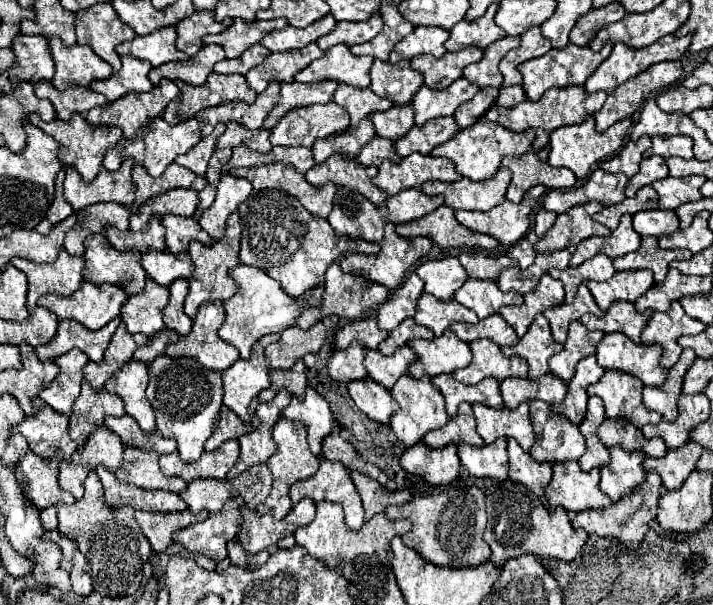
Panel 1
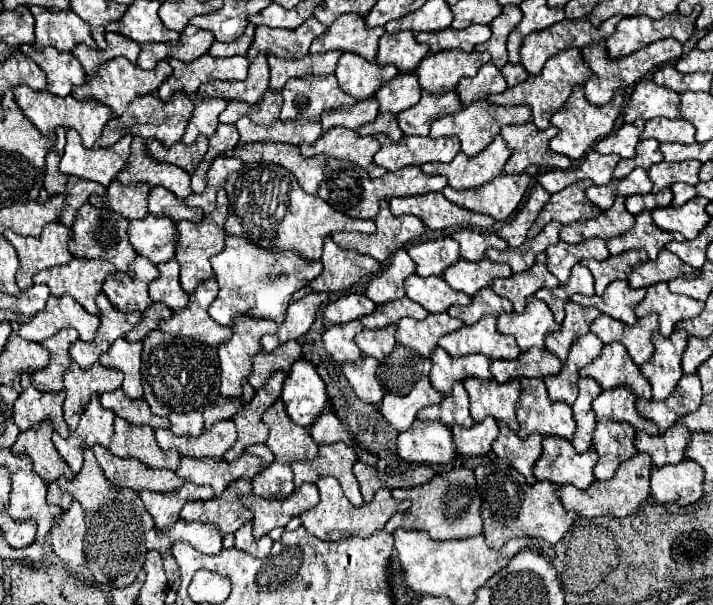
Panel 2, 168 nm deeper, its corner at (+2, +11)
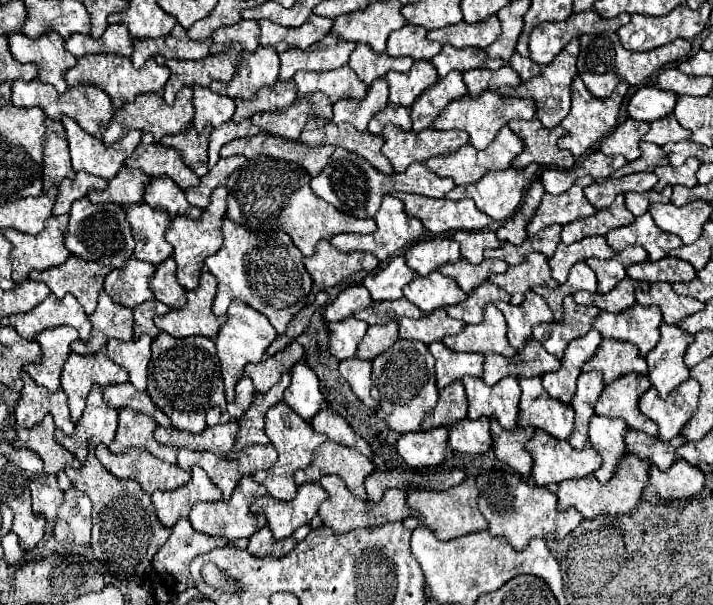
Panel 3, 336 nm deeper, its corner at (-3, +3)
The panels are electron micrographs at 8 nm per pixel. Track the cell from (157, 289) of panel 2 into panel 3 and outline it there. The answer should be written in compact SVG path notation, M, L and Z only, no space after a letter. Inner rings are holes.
M167 257L163 263L155 267L153 277L149 279L149 289L153 291L157 301L169 307L181 307L185 303L185 289L177 285L177 279L175 279L175 259L173 257Z

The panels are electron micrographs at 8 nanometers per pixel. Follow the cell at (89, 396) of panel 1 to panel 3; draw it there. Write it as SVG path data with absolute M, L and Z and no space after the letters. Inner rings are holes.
M99 349L89 357L79 353L69 353L61 371L61 389L69 399L73 423L77 423L77 419L81 417L85 409L85 397L93 383L99 383L103 387L103 385L115 385L125 381L129 381L127 371L115 365L107 357L105 349Z

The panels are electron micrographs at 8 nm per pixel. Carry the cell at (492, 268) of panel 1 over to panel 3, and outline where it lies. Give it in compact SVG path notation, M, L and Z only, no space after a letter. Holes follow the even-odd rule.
M491 229L483 231L457 231L453 239L461 245L461 255L471 263L477 265L483 261L485 249L497 249L503 243L497 239L497 235Z

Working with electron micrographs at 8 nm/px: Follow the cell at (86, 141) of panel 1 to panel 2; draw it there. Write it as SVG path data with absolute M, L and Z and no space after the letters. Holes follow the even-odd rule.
M16 87L14 89L14 97L18 107L24 111L24 115L40 129L42 135L52 135L58 127L64 129L76 129L78 135L82 137L82 145L86 149L94 147L96 139L100 137L104 125L112 119L112 111L104 105L98 105L96 101L76 101L72 95L60 99L60 97L52 97L46 91L32 91L30 87Z

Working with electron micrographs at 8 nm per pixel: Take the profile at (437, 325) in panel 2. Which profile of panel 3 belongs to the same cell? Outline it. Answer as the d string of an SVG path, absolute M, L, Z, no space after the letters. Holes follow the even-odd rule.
M437 309L435 313L423 315L421 319L399 319L399 337L401 339L417 339L425 345L433 341L441 341L445 335L455 335L465 327L461 319L453 319L445 309Z

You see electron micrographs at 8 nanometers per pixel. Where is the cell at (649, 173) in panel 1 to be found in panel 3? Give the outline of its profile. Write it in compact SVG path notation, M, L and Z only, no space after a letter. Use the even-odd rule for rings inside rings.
M641 141L639 147L641 147L641 157L635 159L633 163L627 163L625 167L613 171L611 177L623 177L623 175L639 173L639 171L653 171L657 165L669 165L669 159L665 157L665 153L663 153L663 149L659 145Z

